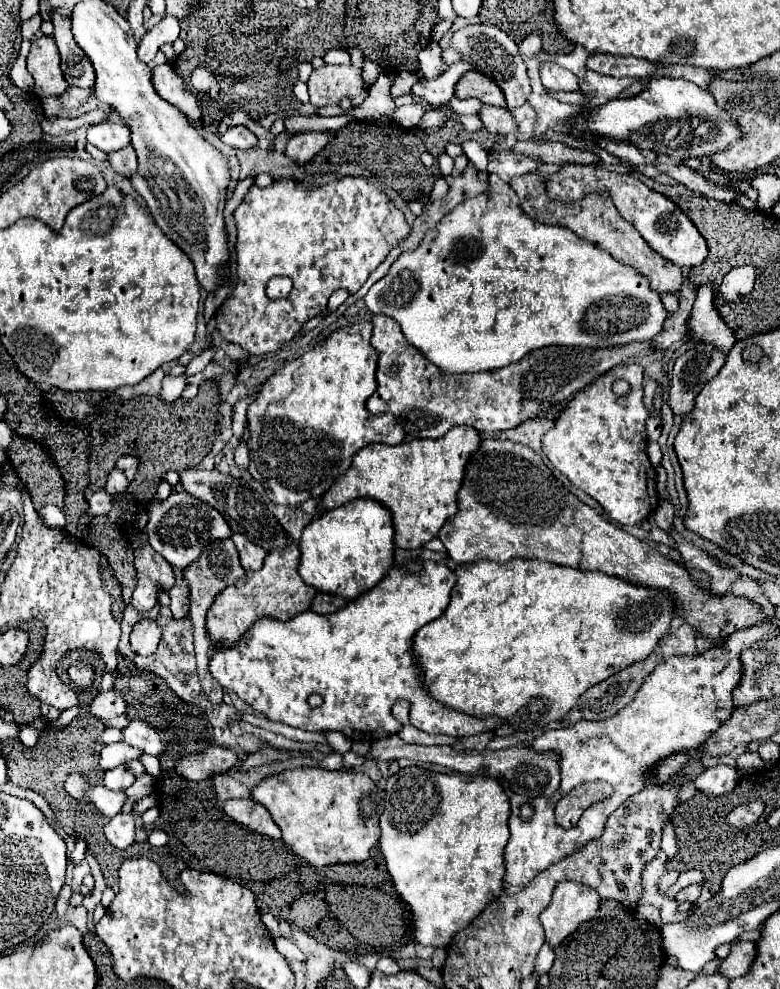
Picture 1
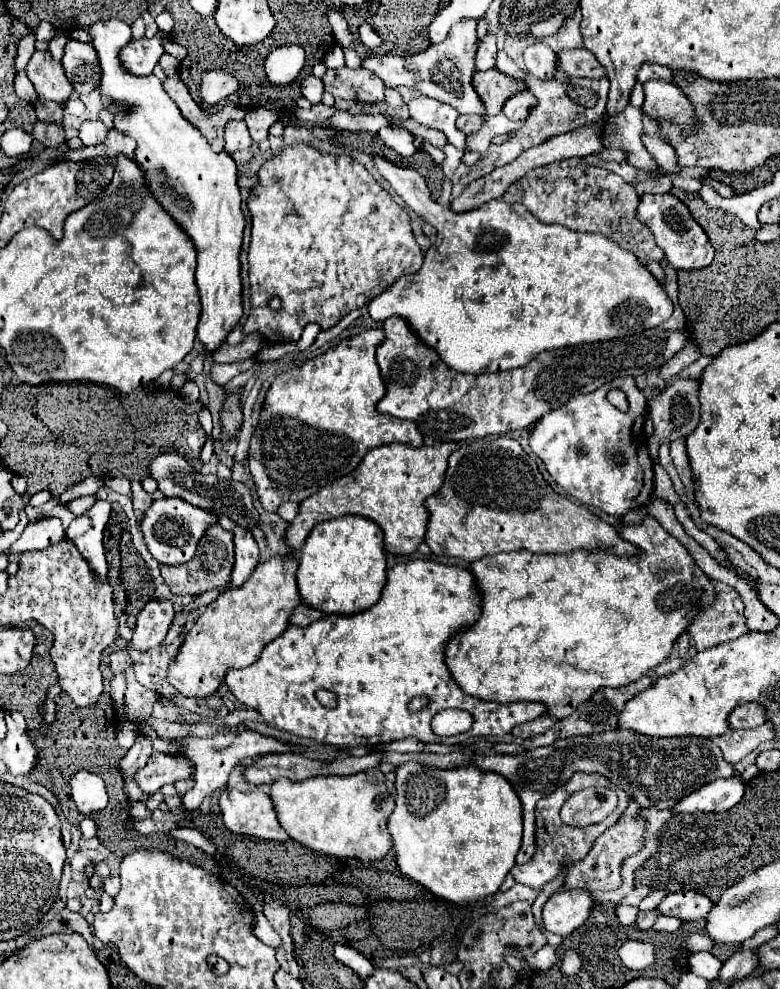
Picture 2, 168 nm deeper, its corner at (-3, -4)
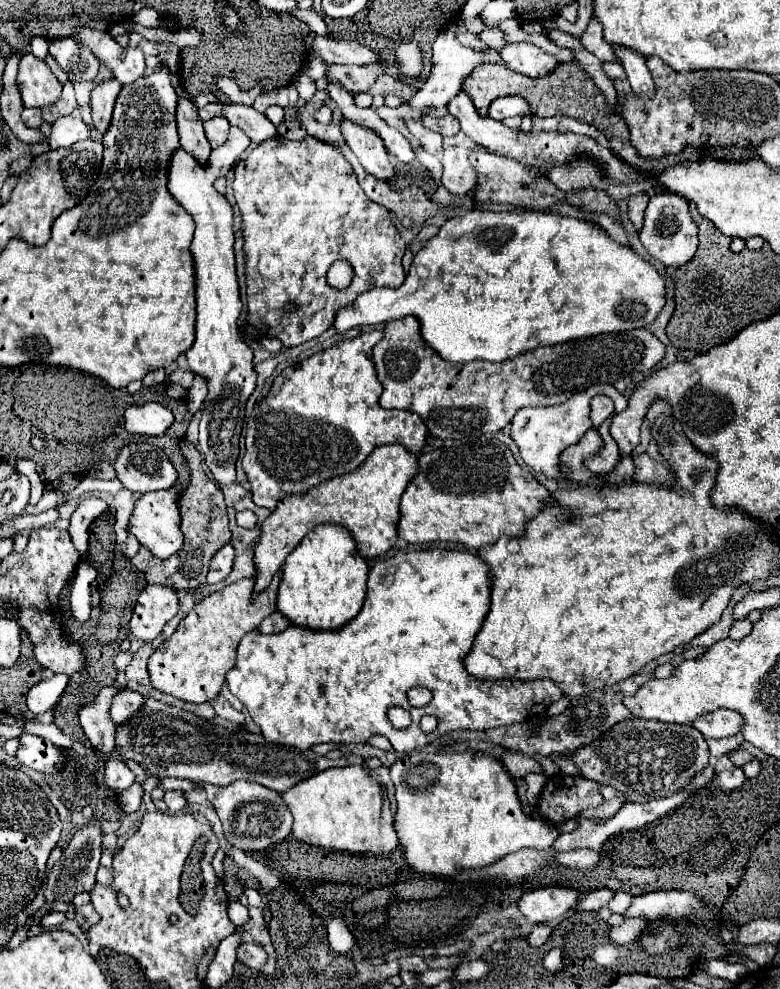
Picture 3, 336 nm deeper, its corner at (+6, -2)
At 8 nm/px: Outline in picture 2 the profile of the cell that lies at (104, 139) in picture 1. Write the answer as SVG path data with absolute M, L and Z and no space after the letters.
M89 120L89 122L83 122L79 126L79 138L85 146L87 144L101 144L105 140L107 132L109 132L109 128L97 120Z

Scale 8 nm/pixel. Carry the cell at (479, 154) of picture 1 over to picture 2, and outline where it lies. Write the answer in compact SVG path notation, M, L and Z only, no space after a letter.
M427 96L413 98L407 106L413 120L417 120L423 126L441 130L453 146L465 150L465 136L455 128L455 118L459 116L457 110L453 110L449 104L437 102Z

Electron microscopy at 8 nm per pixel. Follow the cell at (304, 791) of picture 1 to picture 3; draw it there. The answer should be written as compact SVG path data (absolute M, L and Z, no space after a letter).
M362 766L328 768L308 780L302 780L280 796L294 818L292 834L302 842L328 850L370 854L392 852L398 846L388 800L384 800L380 784Z

